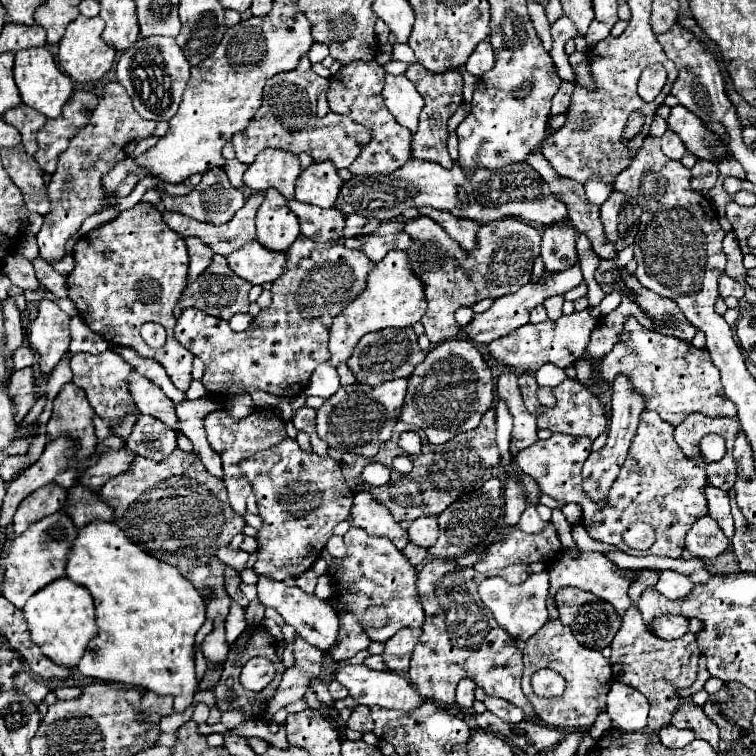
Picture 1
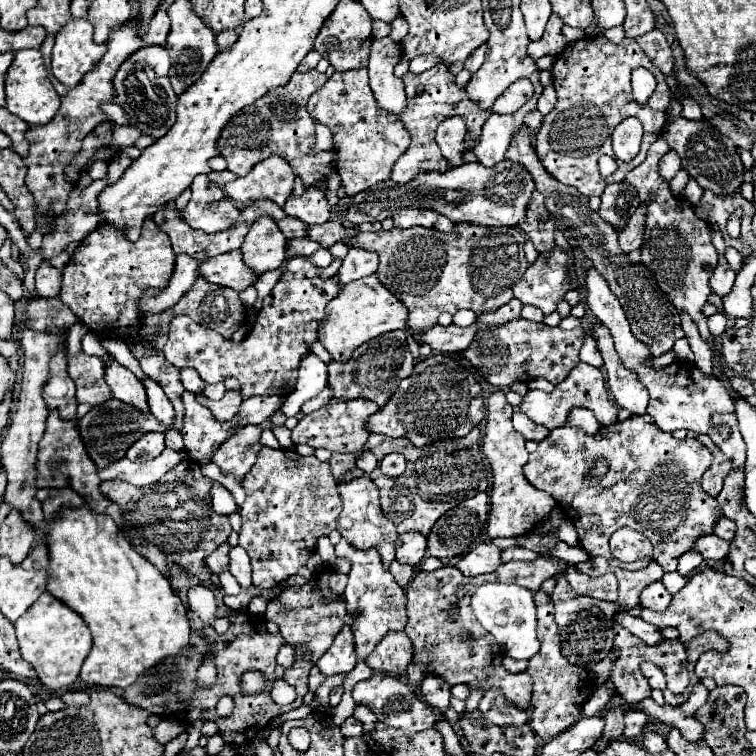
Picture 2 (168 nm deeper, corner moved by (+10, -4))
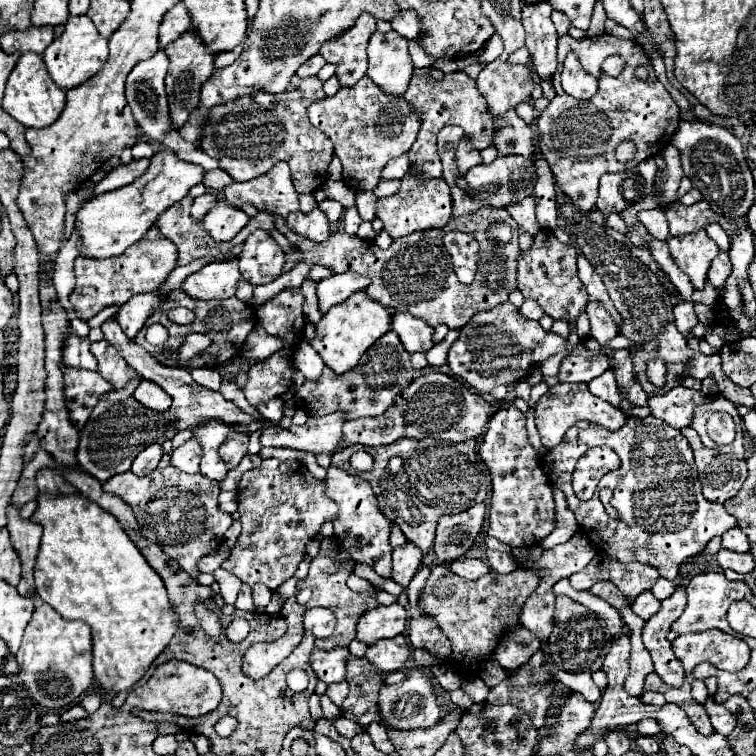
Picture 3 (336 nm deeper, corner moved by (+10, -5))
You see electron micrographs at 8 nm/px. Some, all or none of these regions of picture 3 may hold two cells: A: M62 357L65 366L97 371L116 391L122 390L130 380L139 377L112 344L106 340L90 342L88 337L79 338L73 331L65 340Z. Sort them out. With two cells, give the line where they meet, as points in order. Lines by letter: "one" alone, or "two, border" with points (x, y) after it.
A: two, border (91, 342), (89, 349), (96, 360), (97, 371)

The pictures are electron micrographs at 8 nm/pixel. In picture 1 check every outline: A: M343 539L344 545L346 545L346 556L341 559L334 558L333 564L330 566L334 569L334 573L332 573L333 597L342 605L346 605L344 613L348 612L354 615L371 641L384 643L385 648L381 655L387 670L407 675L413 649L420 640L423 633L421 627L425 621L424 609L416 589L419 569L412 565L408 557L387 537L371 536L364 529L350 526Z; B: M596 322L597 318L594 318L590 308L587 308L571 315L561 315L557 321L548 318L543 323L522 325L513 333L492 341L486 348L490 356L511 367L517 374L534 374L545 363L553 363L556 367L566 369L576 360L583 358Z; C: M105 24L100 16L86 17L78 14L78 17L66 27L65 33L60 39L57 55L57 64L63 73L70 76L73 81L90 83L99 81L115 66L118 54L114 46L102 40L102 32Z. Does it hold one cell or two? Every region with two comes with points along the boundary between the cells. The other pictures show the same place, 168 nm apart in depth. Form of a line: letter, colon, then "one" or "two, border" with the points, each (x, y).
A: two, border (420, 628), (402, 628), (384, 643)
B: one
C: one

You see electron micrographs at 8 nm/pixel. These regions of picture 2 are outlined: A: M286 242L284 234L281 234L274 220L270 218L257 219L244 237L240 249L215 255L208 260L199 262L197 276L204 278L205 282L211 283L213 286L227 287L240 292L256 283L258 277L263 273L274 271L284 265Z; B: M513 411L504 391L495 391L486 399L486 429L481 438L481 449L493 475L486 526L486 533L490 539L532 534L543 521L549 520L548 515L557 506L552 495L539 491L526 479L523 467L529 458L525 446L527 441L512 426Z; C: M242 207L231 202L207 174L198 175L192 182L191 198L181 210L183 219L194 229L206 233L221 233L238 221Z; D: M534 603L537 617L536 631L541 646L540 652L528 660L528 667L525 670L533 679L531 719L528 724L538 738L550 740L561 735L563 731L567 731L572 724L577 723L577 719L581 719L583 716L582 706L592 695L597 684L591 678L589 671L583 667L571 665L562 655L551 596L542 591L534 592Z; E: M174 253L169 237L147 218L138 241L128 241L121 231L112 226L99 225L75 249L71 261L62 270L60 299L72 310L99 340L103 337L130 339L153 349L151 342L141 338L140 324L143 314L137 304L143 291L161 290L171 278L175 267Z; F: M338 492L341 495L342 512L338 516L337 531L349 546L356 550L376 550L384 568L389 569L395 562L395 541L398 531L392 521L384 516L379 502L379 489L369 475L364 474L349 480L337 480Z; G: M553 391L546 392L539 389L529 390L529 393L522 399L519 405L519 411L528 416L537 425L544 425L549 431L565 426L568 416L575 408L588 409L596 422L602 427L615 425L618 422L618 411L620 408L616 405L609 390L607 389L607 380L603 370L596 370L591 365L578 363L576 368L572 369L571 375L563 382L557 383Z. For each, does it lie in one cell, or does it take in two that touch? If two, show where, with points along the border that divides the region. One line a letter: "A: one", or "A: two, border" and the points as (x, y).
A: two, border (240, 249), (241, 260), (249, 269), (259, 275)
B: one
C: one
D: one
E: one
F: one
G: one

